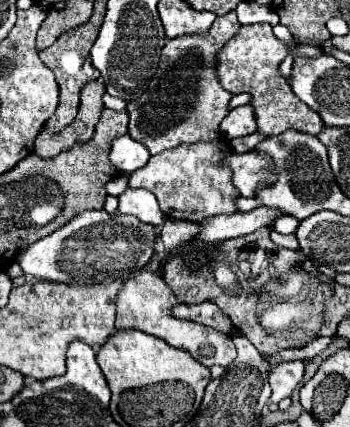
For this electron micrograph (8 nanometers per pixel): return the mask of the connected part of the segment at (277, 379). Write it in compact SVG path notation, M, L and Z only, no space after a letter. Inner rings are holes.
M289 361L289 363L275 365L269 375L269 383L273 389L271 403L279 403L281 399L291 397L291 393L303 379L303 373L305 373L303 361Z

